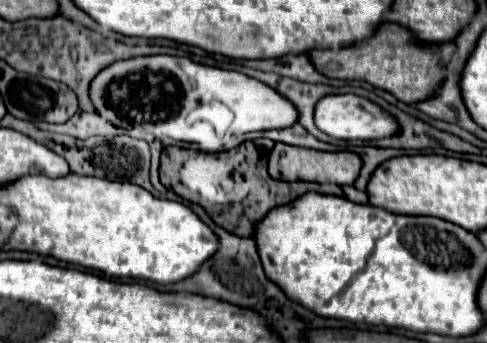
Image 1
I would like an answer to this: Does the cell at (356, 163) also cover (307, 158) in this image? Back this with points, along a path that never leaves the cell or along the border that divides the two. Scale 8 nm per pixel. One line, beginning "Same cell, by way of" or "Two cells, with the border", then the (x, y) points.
Same cell, by way of (331, 166)

